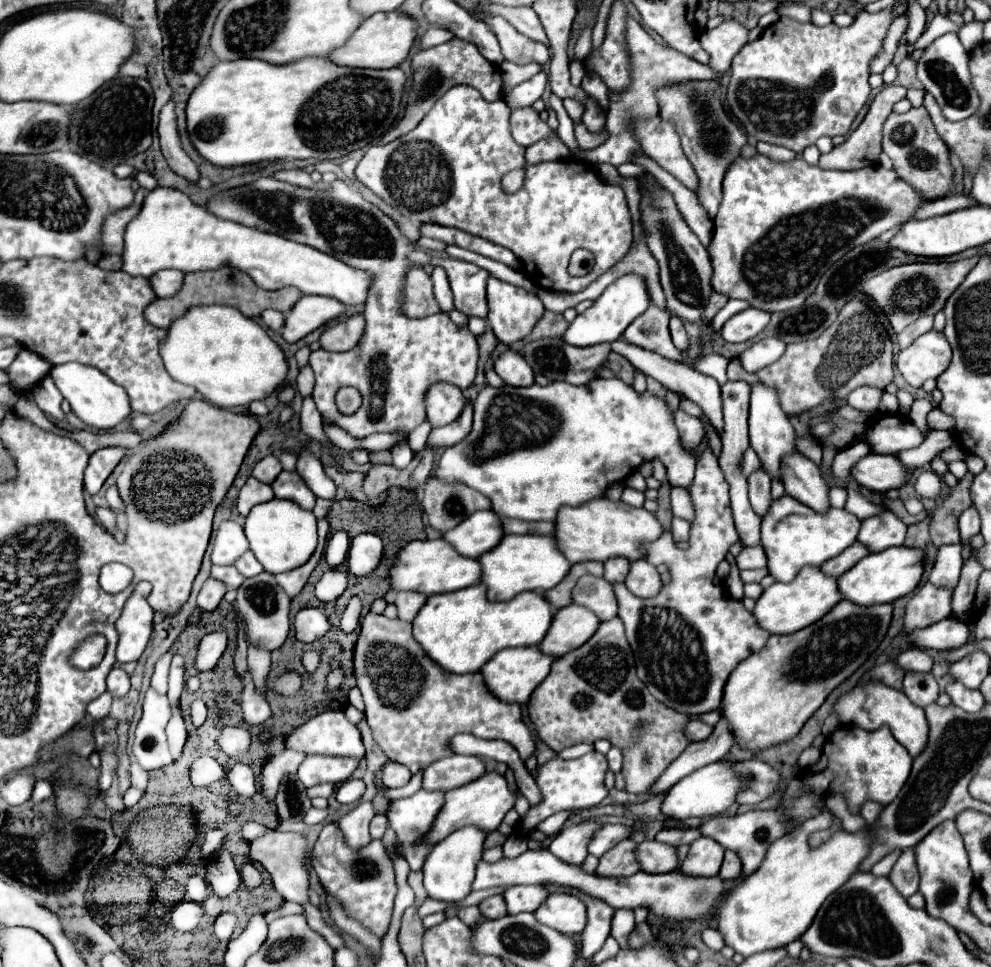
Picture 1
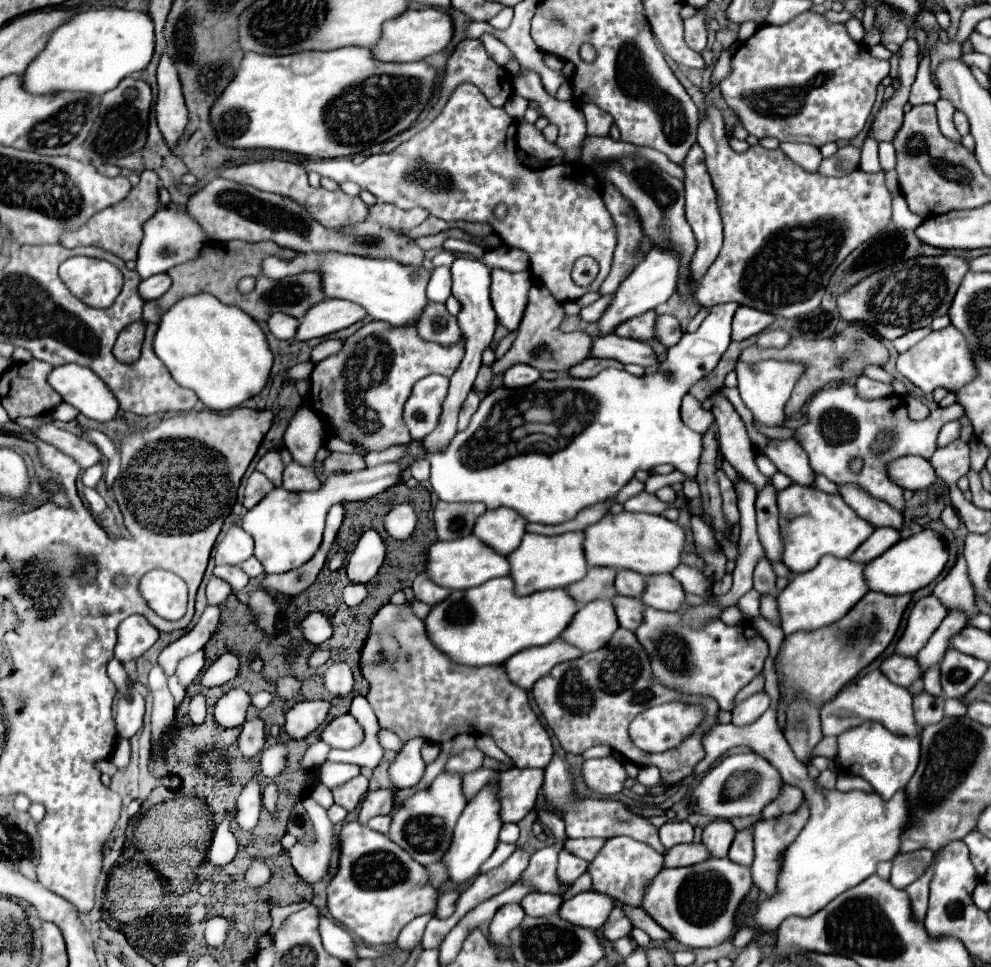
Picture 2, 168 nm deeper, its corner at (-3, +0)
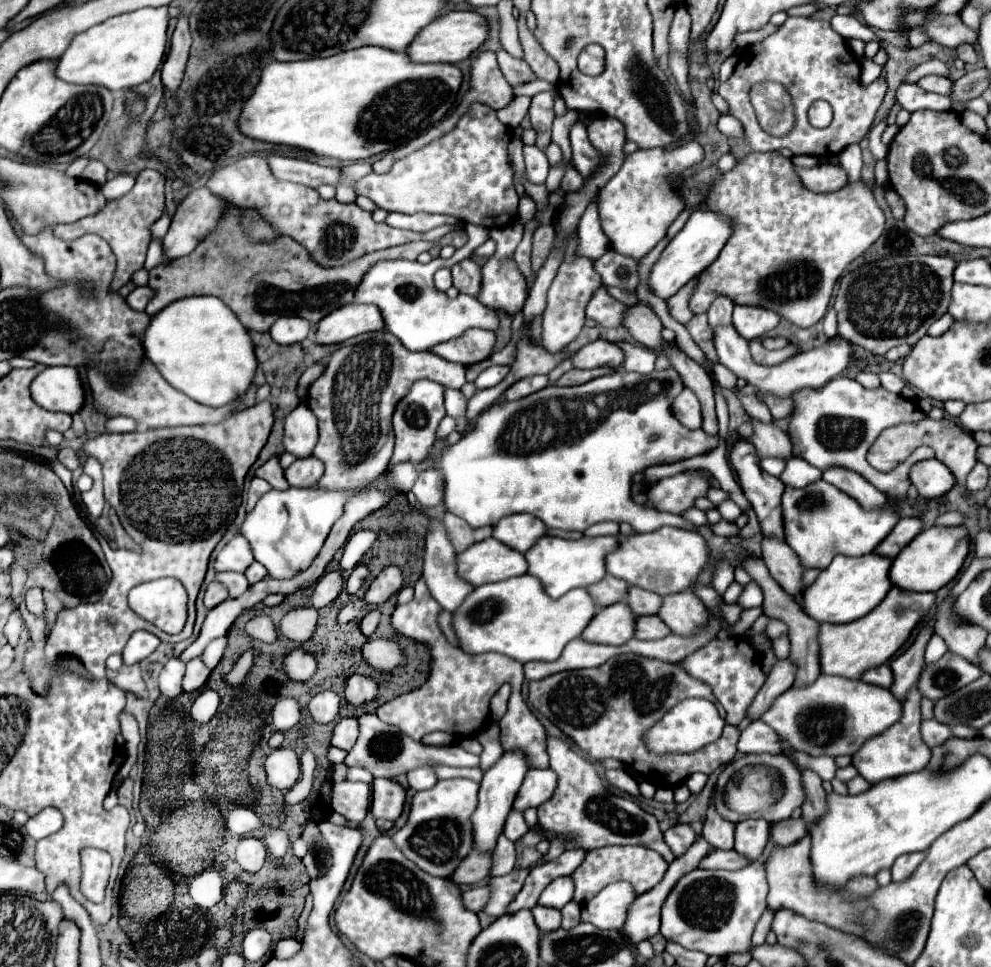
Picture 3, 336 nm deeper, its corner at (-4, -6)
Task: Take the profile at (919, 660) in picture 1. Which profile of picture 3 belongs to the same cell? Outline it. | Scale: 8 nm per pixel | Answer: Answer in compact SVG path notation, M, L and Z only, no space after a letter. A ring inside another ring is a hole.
M882 664L882 666L876 666L876 668L868 668L862 676L860 676L862 682L866 684L874 684L874 686L882 686L882 688L888 688L892 684L892 670L890 666Z

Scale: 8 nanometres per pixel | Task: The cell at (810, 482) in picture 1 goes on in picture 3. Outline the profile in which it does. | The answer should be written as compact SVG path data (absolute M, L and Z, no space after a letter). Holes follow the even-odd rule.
M750 418L752 424L752 438L750 442L756 448L760 458L764 456L778 456L778 458L792 458L792 442L788 442L788 434L782 432L774 422L764 424L756 418Z

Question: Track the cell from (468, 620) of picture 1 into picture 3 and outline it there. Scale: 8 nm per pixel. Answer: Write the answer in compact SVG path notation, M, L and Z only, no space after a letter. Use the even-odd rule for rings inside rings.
M522 574L494 584L476 588L456 610L454 630L460 648L468 654L498 652L522 664L530 660L556 660L564 646L578 638L596 614L596 602L586 588L576 588L562 598L550 598L540 580L532 574Z

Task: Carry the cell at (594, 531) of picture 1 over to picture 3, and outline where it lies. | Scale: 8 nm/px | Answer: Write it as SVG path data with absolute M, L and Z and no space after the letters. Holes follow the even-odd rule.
M660 528L648 534L620 536L620 546L616 552L608 554L606 568L612 572L612 576L626 580L630 586L668 596L692 588L708 560L710 548L698 532L682 528Z

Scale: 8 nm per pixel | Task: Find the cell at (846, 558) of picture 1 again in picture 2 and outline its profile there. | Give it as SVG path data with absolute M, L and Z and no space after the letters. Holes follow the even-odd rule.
M879 528L849 556L849 560L867 564L869 560L881 556L885 550L889 550L899 540L901 540L901 536L897 532L891 532L891 528Z

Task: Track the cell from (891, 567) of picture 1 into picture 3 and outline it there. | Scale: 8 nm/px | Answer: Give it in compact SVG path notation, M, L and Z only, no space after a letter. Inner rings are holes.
M930 526L922 530L892 562L892 584L914 592L936 592L946 586L962 568L970 552L970 536L966 526Z

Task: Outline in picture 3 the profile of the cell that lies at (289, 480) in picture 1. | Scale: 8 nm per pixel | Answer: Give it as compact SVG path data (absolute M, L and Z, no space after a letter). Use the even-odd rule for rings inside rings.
M308 456L308 458L300 458L296 460L288 470L286 470L286 480L290 486L296 486L296 488L310 488L314 486L324 474L324 464L314 458L314 456Z

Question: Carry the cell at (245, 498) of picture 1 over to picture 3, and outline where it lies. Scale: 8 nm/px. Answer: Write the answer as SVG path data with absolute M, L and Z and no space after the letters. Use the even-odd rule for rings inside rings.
M252 478L250 490L248 490L248 504L246 504L246 510L250 512L250 510L254 508L254 504L256 504L266 492L270 492L270 490L272 490L272 486L270 486L268 482L264 482L262 478Z

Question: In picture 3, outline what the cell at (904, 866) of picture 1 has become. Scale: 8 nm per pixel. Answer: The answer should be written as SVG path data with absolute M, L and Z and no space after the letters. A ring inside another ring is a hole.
M912 852L912 854L904 854L900 858L896 858L896 862L892 864L892 880L900 882L904 878L908 878L908 874L912 874L912 870L916 870L916 866L924 860L924 852Z

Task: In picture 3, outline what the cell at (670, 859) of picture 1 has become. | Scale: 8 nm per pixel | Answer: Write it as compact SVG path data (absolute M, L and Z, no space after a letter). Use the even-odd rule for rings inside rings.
M714 850L714 854L708 854L704 862L700 862L700 868L722 868L722 870L740 870L748 866L750 860L736 850Z

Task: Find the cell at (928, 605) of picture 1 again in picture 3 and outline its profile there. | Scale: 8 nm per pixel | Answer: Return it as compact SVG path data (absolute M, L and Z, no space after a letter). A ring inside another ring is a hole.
M922 626L914 644L904 654L894 658L890 664L892 674L894 674L894 682L890 686L890 692L898 702L906 700L906 694L914 688L916 678L920 676L920 670L924 668L924 646L928 644L930 636L932 636L932 630L926 630Z

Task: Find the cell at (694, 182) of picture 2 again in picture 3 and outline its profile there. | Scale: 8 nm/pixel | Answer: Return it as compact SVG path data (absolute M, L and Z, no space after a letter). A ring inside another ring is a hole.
M690 280L684 288L680 288L672 298L666 300L670 316L672 316L676 322L680 322L680 324L688 324L690 318L694 316L694 314L688 310L688 298L690 298L690 294L692 294L692 284L696 284L696 280Z

